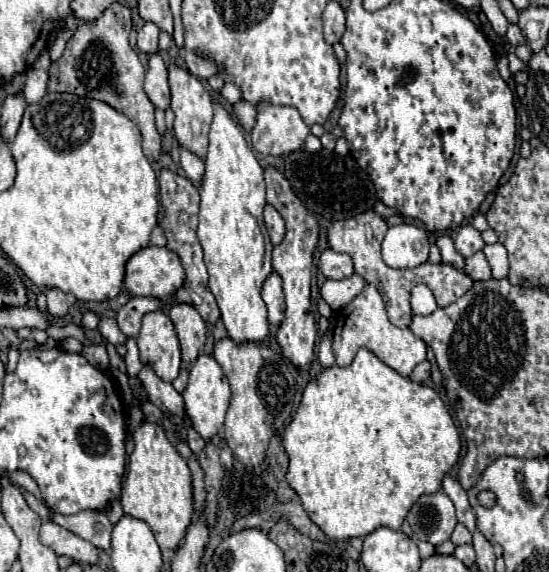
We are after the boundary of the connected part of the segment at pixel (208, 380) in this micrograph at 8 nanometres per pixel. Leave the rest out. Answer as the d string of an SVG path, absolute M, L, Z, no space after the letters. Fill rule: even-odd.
M200 353L200 357L196 359L192 371L190 371L190 379L188 379L188 387L182 393L184 397L184 405L186 405L186 413L192 421L192 427L198 431L198 435L202 439L212 439L218 429L224 423L224 415L230 403L230 387L228 387L228 379L224 375L224 371L220 369L220 365L210 357Z

